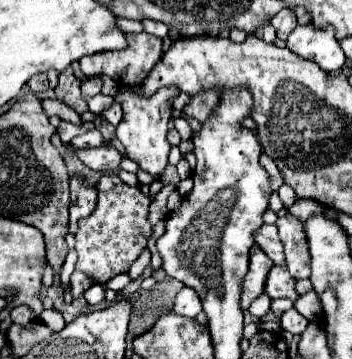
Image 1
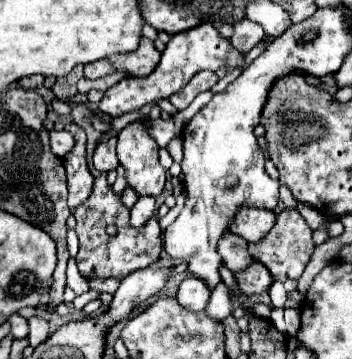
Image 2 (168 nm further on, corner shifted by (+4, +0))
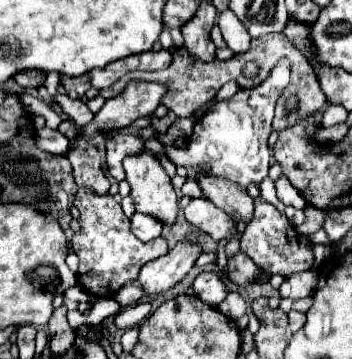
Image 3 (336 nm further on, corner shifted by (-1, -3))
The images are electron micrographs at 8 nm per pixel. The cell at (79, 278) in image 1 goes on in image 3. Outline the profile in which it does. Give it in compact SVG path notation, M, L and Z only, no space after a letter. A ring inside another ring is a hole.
M129 281L125 287L121 287L115 293L115 299L121 303L121 307L129 307L131 303L137 303L143 295L145 295L145 291L141 291L141 285Z

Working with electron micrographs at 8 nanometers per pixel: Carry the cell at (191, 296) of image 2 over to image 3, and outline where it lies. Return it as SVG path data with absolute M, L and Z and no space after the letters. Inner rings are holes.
M215 271L199 273L193 283L193 289L197 291L197 297L203 299L211 307L217 307L229 293L223 275L217 275Z

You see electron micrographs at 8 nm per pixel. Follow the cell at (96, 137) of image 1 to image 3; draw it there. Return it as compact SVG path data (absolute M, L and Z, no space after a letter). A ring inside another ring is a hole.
M41 127L35 129L37 131L37 147L41 147L43 151L49 151L53 155L65 155L69 149L69 139L55 129L49 127Z

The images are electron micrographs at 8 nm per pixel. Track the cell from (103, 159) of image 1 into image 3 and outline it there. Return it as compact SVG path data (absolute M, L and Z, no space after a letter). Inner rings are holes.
M115 135L111 139L107 139L107 167L111 177L115 177L117 181L125 179L125 171L123 171L123 157L127 155L139 155L143 151L143 139L135 137L135 135Z

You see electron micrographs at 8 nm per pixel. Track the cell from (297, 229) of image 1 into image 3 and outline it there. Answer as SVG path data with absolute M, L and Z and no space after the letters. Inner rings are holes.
M261 197L255 199L255 215L241 237L241 251L249 255L269 275L281 273L289 277L291 273L307 271L313 265L313 253L311 253L311 245L307 243L307 237L299 235L293 229L287 215L275 209L271 203L263 201Z

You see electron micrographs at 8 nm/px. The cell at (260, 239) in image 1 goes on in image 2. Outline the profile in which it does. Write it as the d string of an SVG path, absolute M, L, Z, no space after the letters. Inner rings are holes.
M240 208L234 222L230 224L230 232L242 236L246 242L258 242L268 234L268 228L276 222L276 214L270 210L258 210L258 208Z

